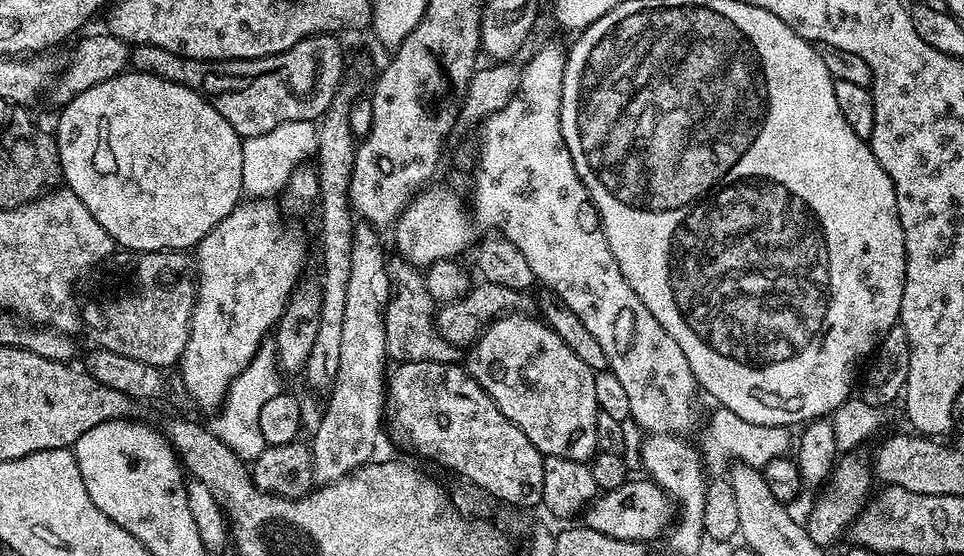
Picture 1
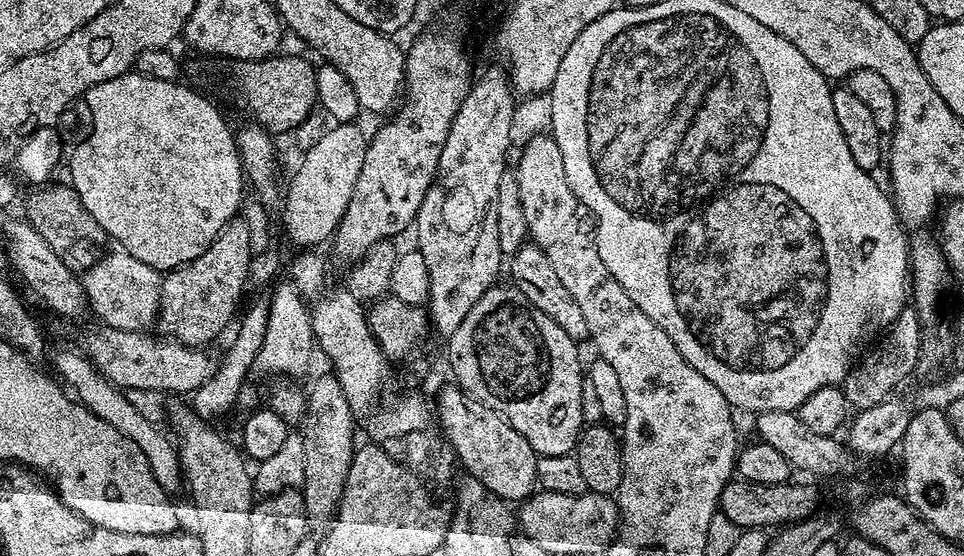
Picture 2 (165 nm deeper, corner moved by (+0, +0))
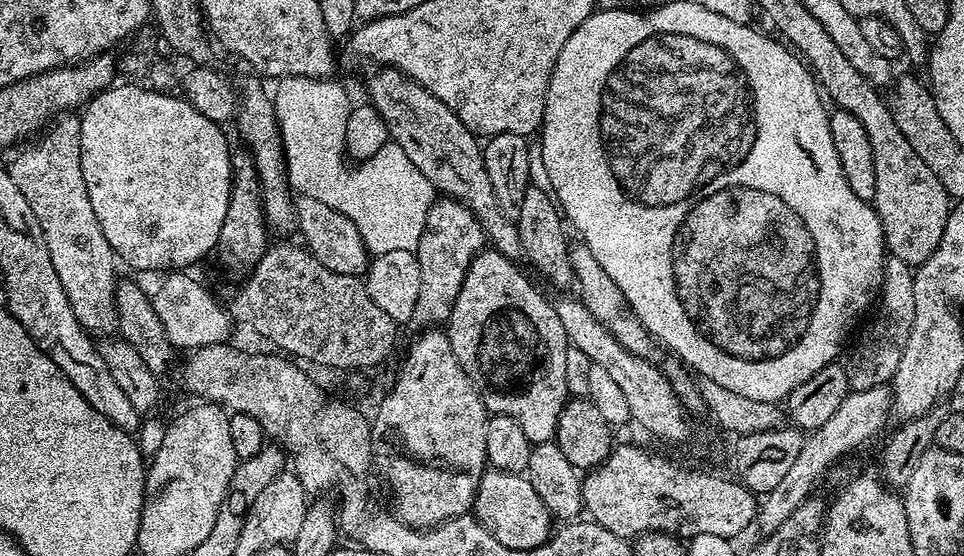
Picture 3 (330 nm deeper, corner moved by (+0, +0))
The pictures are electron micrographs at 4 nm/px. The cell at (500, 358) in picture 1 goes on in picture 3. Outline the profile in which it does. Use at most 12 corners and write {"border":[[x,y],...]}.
{"border":[[498,251],[468,267],[446,331],[489,413],[532,445],[570,399],[569,343]]}

